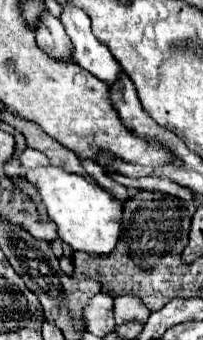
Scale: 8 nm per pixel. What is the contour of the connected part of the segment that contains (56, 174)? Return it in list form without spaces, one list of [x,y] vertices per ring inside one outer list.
[[[42,166],[26,172],[24,180],[32,184],[44,204],[48,218],[56,224],[58,236],[74,250],[92,254],[110,254],[116,246],[122,222],[122,204],[102,186],[86,176],[64,172],[60,166]]]

